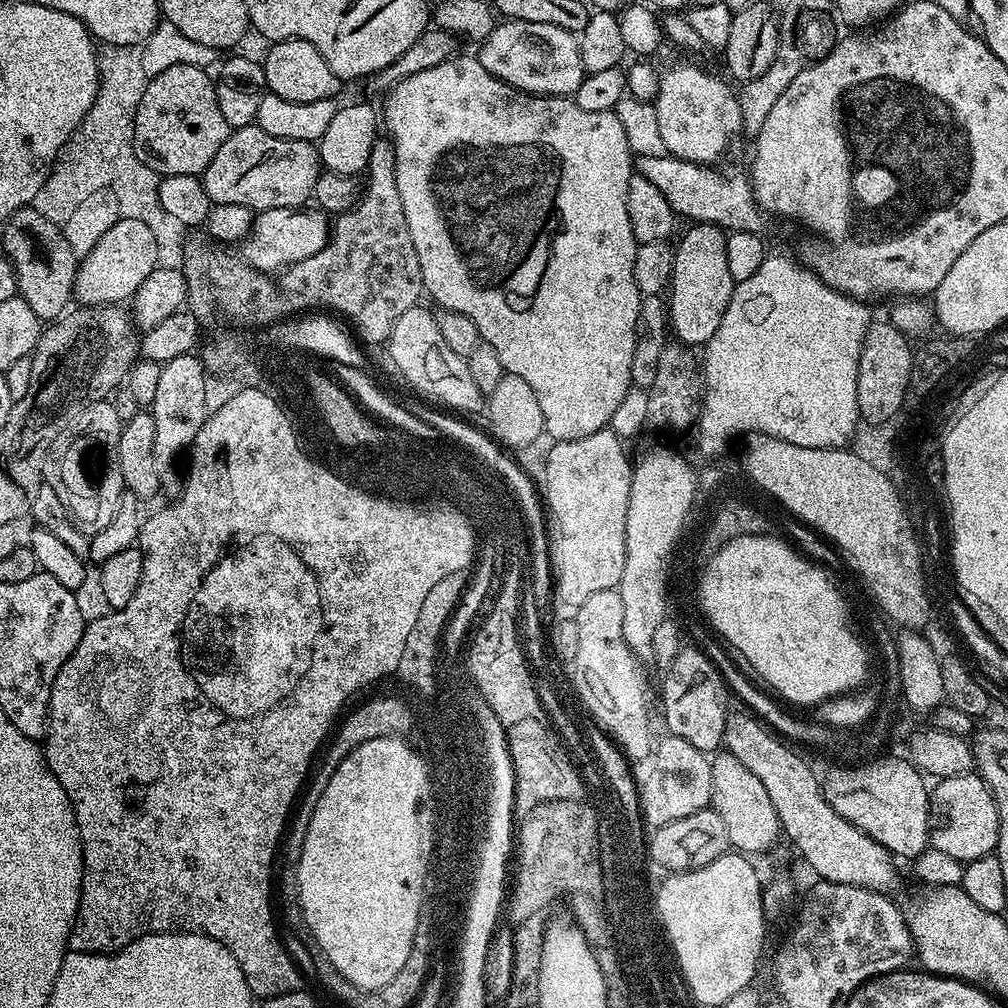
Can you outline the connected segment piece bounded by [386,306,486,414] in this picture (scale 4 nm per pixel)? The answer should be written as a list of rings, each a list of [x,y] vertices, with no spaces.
[[[417,306],[406,310],[398,322],[394,322],[394,330],[386,341],[388,356],[400,376],[412,388],[417,388],[424,396],[437,400],[436,404],[457,413],[476,412],[485,407],[485,393],[478,390],[474,377],[468,369],[468,361],[463,356],[454,354],[450,346],[442,339],[438,331],[438,322],[433,309]]]

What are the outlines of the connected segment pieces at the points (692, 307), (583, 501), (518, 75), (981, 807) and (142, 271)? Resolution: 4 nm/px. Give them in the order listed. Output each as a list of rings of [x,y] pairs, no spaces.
[[[692,224],[689,229],[674,244],[672,277],[666,289],[667,323],[671,335],[679,343],[704,346],[722,322],[734,281],[730,278],[730,262],[726,262],[728,238],[725,229],[713,224]]]
[[[611,427],[598,430],[586,438],[577,440],[558,440],[551,445],[553,448],[547,449],[545,464],[546,480],[542,485],[542,496],[546,501],[546,516],[550,521],[550,543],[547,545],[547,553],[550,557],[551,583],[554,585],[554,596],[562,603],[569,604],[572,610],[579,608],[586,598],[591,598],[593,594],[598,594],[598,590],[610,590],[616,588],[622,578],[622,566],[626,566],[626,506],[630,502],[630,486],[632,485],[633,461],[628,461],[628,452],[625,441],[612,433]]]
[[[510,20],[499,23],[480,45],[477,60],[490,75],[507,82],[517,91],[542,96],[573,95],[586,78],[575,33],[550,23]]]
[[[964,772],[961,776],[945,776],[928,798],[928,838],[931,847],[950,854],[950,858],[967,862],[974,858],[991,856],[998,842],[998,806],[979,774]]]
[[[128,216],[117,220],[114,226],[110,226],[110,230],[106,230],[106,234],[102,234],[102,238],[98,238],[94,247],[79,261],[76,269],[75,299],[84,306],[119,305],[121,302],[131,301],[132,297],[136,295],[138,286],[142,286],[142,282],[146,282],[146,278],[150,278],[152,271],[158,267],[159,260],[156,259],[160,256],[160,244],[156,241],[155,230],[156,228],[151,223]]]

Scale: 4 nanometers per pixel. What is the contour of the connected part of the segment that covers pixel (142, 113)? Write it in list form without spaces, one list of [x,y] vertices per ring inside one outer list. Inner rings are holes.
[[[179,64],[170,66],[170,70],[162,70],[162,74],[149,79],[146,90],[142,94],[142,102],[138,102],[136,115],[136,149],[140,161],[147,165],[153,173],[173,176],[174,174],[190,174],[200,176],[208,163],[218,154],[218,146],[226,142],[229,126],[226,118],[222,118],[222,109],[218,107],[216,85],[213,77],[198,66]]]

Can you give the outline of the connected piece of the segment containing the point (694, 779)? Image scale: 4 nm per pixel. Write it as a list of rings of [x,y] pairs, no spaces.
[[[661,735],[647,765],[646,786],[640,800],[640,811],[645,825],[652,828],[666,826],[666,822],[675,822],[677,818],[686,818],[698,814],[698,810],[712,803],[712,761],[709,753],[690,746],[683,738]]]

